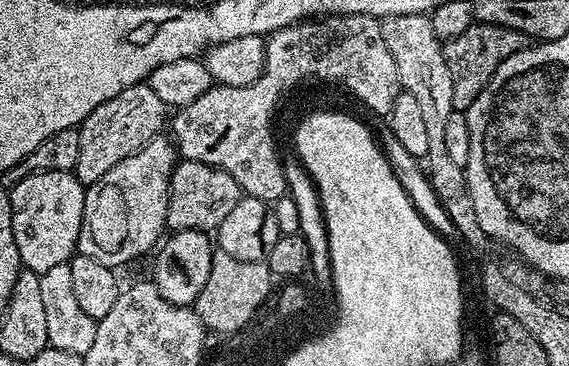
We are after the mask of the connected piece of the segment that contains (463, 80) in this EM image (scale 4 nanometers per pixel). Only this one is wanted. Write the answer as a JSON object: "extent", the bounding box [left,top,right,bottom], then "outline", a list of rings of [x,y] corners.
{"extent":[443,22,529,112],"outline":[[[478,22],[471,24],[469,30],[464,30],[458,38],[446,41],[443,46],[445,62],[449,66],[449,78],[453,78],[452,109],[457,112],[469,110],[473,102],[477,102],[477,94],[485,90],[489,78],[513,54],[529,47],[529,37],[517,30],[509,30],[505,26],[489,26]]]}

